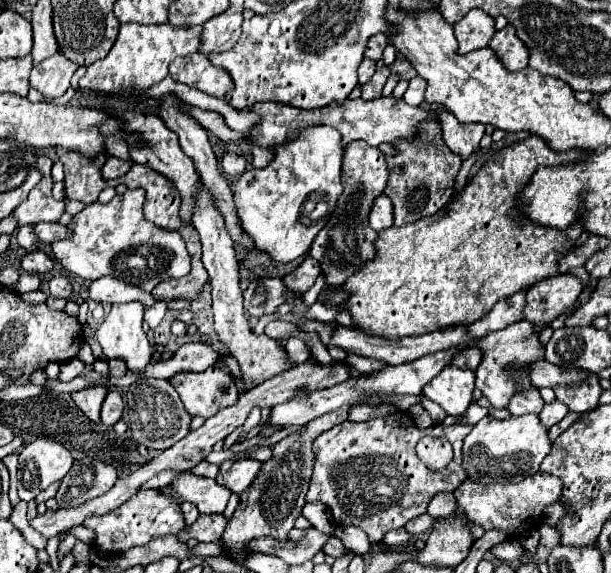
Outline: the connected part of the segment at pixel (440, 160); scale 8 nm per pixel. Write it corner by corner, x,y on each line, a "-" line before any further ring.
425,124
425,136
421,136
421,140
395,146
399,154
387,156
389,184
385,196
389,196
395,206
395,226
403,226
423,216
433,216
451,202
453,182
463,160
445,146
439,124

